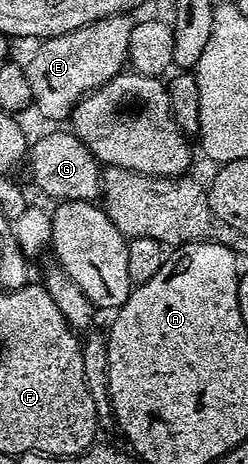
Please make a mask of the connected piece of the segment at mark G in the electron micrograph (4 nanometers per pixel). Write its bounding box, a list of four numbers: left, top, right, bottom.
[27,127,102,201]

